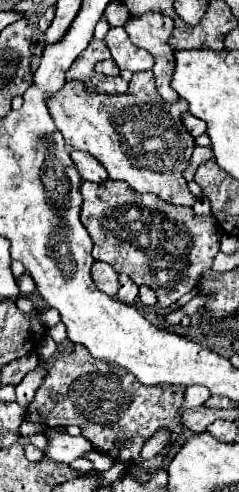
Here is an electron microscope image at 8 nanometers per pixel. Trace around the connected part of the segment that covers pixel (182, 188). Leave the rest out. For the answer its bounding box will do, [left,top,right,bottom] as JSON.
[47,70,195,206]

